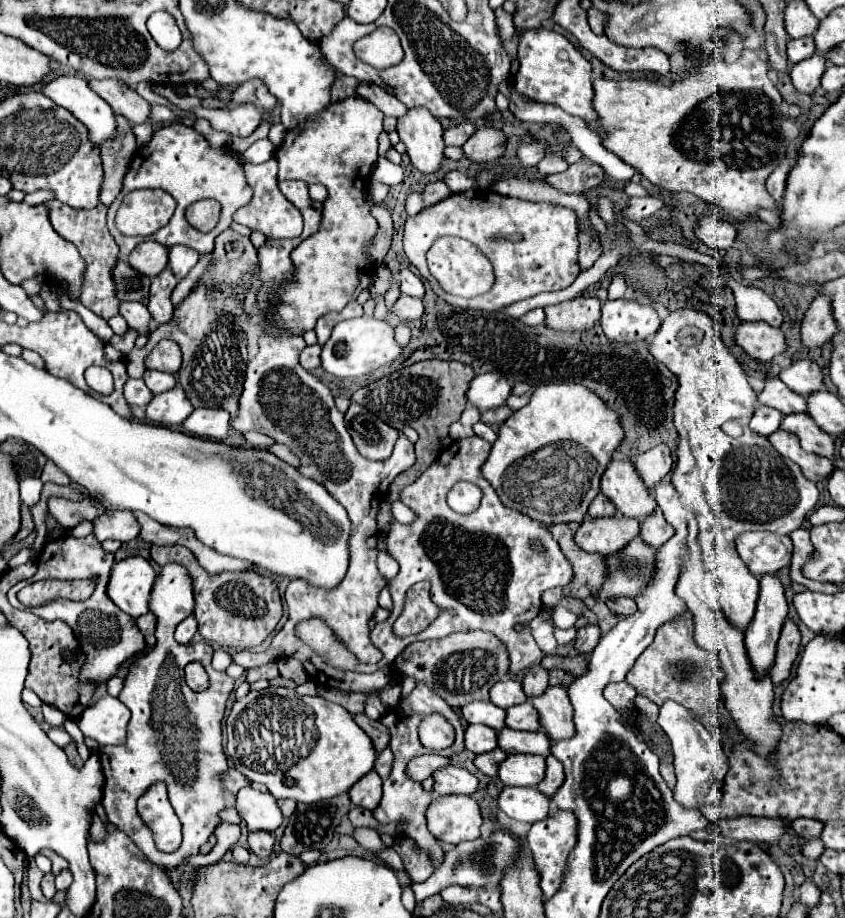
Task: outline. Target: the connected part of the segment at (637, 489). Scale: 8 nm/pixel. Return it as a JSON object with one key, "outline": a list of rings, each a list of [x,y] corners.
{"outline":[[[611,460],[601,478],[601,492],[615,504],[617,512],[627,518],[645,520],[657,508],[651,490],[629,460]]]}

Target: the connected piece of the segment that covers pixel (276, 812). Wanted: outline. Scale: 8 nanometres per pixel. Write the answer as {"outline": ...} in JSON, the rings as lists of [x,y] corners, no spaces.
{"outline":[[[241,788],[237,792],[235,804],[239,816],[247,822],[251,832],[271,832],[275,834],[277,828],[283,824],[283,814],[277,806],[277,800],[269,792],[259,792],[253,788]]]}

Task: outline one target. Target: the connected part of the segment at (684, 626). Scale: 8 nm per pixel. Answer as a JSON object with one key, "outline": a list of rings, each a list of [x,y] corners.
{"outline":[[[687,612],[687,616],[679,616],[679,620],[659,626],[653,644],[637,658],[635,666],[627,674],[627,684],[631,684],[641,696],[653,700],[657,706],[663,706],[663,702],[667,700],[675,700],[677,704],[685,706],[697,720],[701,720],[709,730],[715,730],[715,708],[723,696],[723,672],[719,666],[719,658],[711,658],[709,652],[699,648],[693,640],[693,616],[691,612]]]}

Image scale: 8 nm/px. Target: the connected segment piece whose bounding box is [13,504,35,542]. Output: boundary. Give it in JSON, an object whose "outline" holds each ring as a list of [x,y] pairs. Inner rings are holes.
{"outline":[[[21,504],[21,528],[19,528],[19,532],[15,534],[15,538],[13,538],[13,542],[17,542],[17,540],[21,540],[21,538],[25,538],[25,536],[29,536],[31,532],[33,532],[33,518],[31,518],[31,510],[29,510],[29,506],[27,504]]]}

